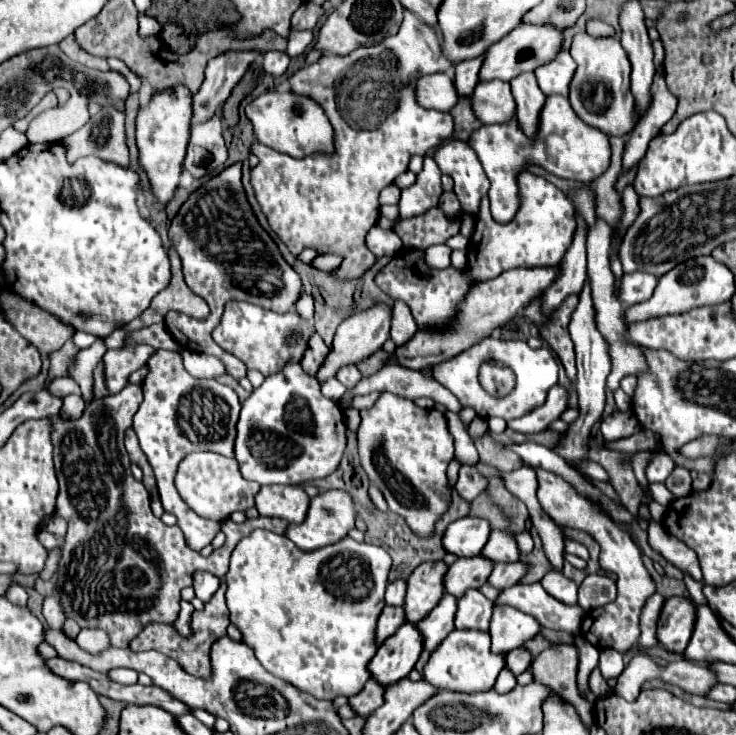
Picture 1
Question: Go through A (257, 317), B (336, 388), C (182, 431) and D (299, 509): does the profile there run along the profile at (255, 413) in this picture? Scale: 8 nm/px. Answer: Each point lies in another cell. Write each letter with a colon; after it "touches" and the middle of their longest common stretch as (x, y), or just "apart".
A: touches (282, 366)
B: touches (325, 395)
C: touches (236, 430)
D: touches (282, 484)

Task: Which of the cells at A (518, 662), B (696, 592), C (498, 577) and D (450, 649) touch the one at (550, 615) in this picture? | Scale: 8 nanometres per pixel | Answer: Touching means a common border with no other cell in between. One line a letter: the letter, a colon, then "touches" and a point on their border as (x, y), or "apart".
A: apart
B: apart
C: touches (511, 586)
D: apart

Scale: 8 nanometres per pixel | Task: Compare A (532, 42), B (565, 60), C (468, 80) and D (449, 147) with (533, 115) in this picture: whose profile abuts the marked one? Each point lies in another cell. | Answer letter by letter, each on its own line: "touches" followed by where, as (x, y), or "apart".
A: touches (520, 75)
B: touches (539, 86)
C: apart
D: apart

